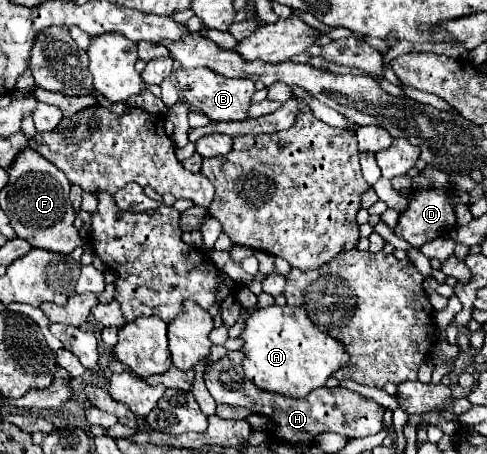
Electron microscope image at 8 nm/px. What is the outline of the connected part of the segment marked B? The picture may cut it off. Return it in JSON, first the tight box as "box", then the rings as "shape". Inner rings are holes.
{"box":[174,67,254,121],"shape":[[[204,67],[198,69],[176,69],[174,73],[178,87],[184,95],[184,99],[196,107],[196,111],[204,113],[206,117],[210,117],[212,121],[242,121],[248,119],[248,107],[252,103],[252,95],[254,95],[254,81],[250,79],[228,79],[224,75],[218,75],[214,71],[206,71]]]}

